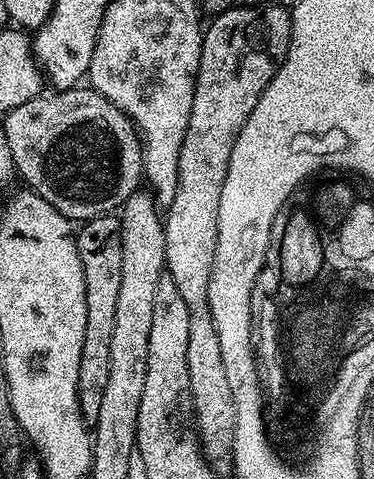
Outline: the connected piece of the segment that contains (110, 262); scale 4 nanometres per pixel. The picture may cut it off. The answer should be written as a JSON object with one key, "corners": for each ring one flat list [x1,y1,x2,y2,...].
{"corners":[[116,213,87,220,75,232,82,277,86,281,86,337,82,337,82,361,78,361,78,405,85,423,94,425,102,406,102,392,110,381,110,340,114,334,114,317,118,293,122,289,122,229]]}

